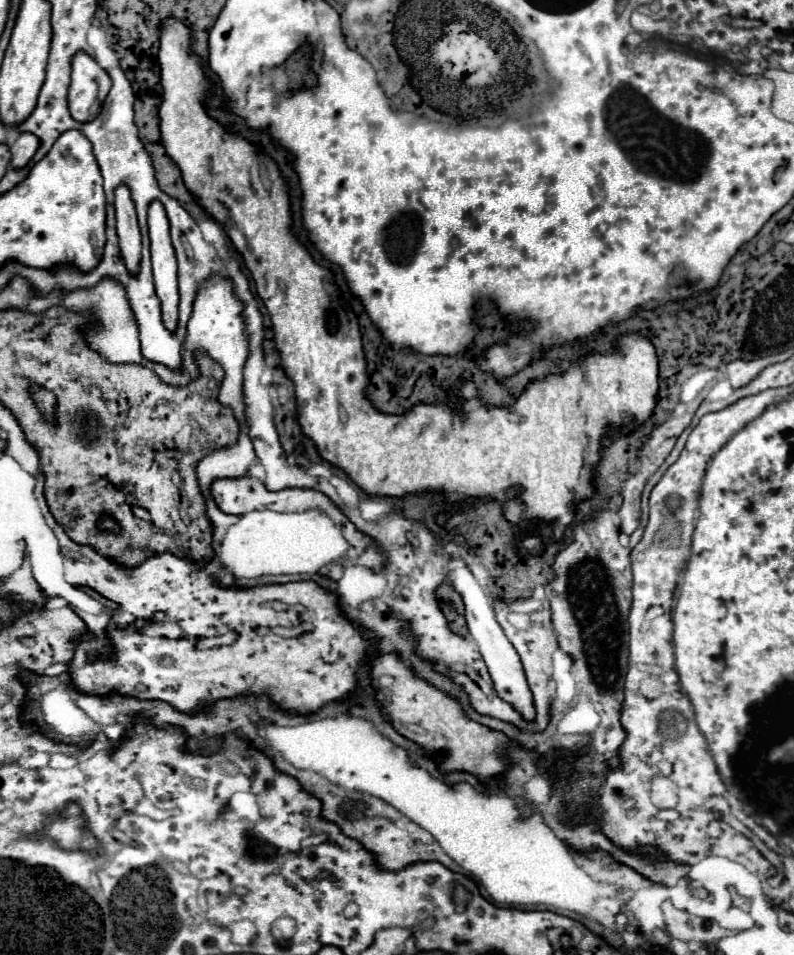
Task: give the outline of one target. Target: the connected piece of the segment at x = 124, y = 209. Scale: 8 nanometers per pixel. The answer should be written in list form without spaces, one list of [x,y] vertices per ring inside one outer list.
[[[126,187],[116,189],[116,233],[120,243],[120,253],[128,271],[138,271],[140,263],[140,229],[134,211],[134,203],[130,199],[130,191]]]

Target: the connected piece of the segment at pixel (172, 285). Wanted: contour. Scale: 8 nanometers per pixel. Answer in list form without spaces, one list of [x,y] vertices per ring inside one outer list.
[[[152,201],[148,209],[150,229],[150,253],[154,287],[160,299],[162,323],[168,331],[176,331],[178,325],[178,281],[176,281],[176,257],[170,241],[170,225],[160,201]]]

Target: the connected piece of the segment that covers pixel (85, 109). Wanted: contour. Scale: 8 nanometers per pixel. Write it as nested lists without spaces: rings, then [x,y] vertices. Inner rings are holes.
[[[76,53],[72,59],[72,83],[68,91],[68,109],[74,121],[88,123],[94,119],[110,91],[108,73],[86,53]]]

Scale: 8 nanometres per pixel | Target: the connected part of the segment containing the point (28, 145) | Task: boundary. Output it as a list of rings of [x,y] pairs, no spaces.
[[[22,133],[16,139],[16,143],[10,147],[10,153],[12,153],[10,167],[12,169],[24,169],[28,165],[28,161],[34,157],[36,149],[38,149],[38,139],[30,133]]]

